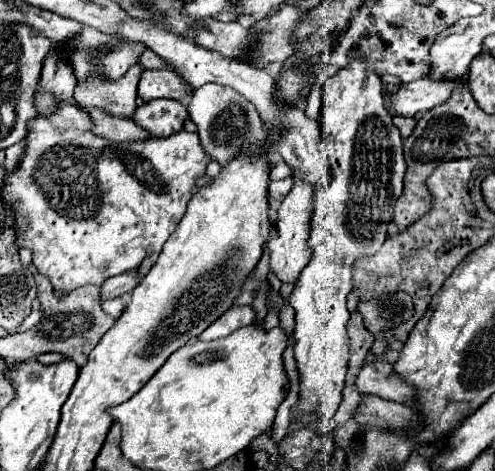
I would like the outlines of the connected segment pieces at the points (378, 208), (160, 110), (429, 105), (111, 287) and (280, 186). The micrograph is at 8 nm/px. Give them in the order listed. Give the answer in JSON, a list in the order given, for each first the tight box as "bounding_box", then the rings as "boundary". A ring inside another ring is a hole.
[{"bounding_box":[291,59,405,417],"boundary":[[[361,59],[337,71],[323,91],[321,141],[327,145],[331,163],[331,185],[319,191],[311,213],[309,247],[313,259],[301,271],[291,293],[295,309],[293,355],[299,371],[299,401],[291,413],[317,413],[333,417],[343,401],[343,381],[349,361],[349,311],[345,305],[351,285],[351,269],[361,257],[371,257],[381,249],[393,207],[403,191],[405,159],[399,129],[383,107],[381,79]]]},{"bounding_box":[133,99,187,137],"boundary":[[[153,99],[133,113],[133,121],[153,137],[169,137],[183,129],[187,119],[187,107],[181,101],[171,99]]]},{"bounding_box":[391,77,467,117],"boundary":[[[467,77],[457,79],[457,81],[429,81],[429,79],[419,79],[419,81],[405,83],[405,85],[401,85],[401,89],[399,89],[397,95],[391,95],[393,97],[393,111],[391,113],[393,115],[405,115],[405,117],[413,117],[415,113],[425,113],[425,111],[441,105],[441,101],[447,101],[449,93],[453,93],[453,85],[459,85],[465,79]]]},{"bounding_box":[101,269,141,301],"boundary":[[[131,269],[129,273],[111,277],[111,279],[105,281],[105,285],[101,287],[101,299],[105,301],[105,299],[115,299],[115,297],[121,297],[121,295],[125,295],[125,293],[131,293],[139,283],[141,283],[139,269]]]},{"bounding_box":[269,177,293,215],"boundary":[[[291,177],[281,179],[281,181],[271,181],[271,185],[269,185],[269,209],[271,209],[271,215],[277,213],[281,201],[287,197],[291,187],[293,187],[293,179]]]}]

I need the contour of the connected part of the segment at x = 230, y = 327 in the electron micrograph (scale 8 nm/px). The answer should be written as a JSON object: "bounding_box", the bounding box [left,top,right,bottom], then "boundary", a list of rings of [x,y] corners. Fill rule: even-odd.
{"bounding_box":[199,305,255,341],"boundary":[[[241,305],[241,307],[231,307],[229,311],[225,311],[213,325],[209,325],[209,329],[205,329],[199,339],[201,341],[213,341],[213,339],[221,339],[229,333],[233,333],[239,327],[247,327],[255,323],[255,309],[251,305]]]}

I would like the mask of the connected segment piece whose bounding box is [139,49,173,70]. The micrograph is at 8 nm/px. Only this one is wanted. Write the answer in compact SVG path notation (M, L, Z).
M147 49L143 52L143 54L140 56L139 63L145 69L160 69L164 66L165 68L173 70L171 65L167 65L163 59L155 55L155 53L153 53L153 51L150 49Z

